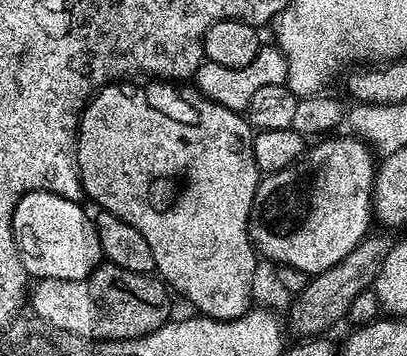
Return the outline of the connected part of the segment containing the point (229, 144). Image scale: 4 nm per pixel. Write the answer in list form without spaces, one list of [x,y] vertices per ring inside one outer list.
[[[118,81],[101,88],[85,105],[77,129],[77,172],[81,175],[81,190],[86,196],[90,195],[101,206],[102,212],[119,217],[127,221],[139,233],[143,233],[143,241],[151,245],[153,266],[156,274],[174,292],[177,291],[189,303],[198,307],[202,316],[211,319],[237,319],[250,310],[249,294],[253,291],[253,278],[257,275],[258,252],[249,238],[249,214],[253,212],[253,202],[259,182],[259,172],[255,161],[253,148],[254,128],[250,127],[249,120],[244,114],[227,109],[206,95],[185,85],[180,91],[180,86],[169,81],[149,81],[146,87],[136,87],[133,81]]]

